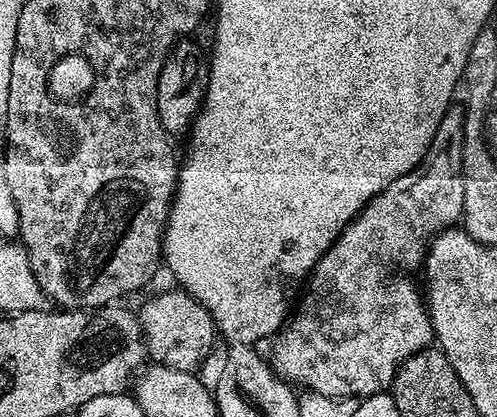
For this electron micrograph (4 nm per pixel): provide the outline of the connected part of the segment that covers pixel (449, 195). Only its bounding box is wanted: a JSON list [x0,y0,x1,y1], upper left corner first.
[270,103,468,399]

